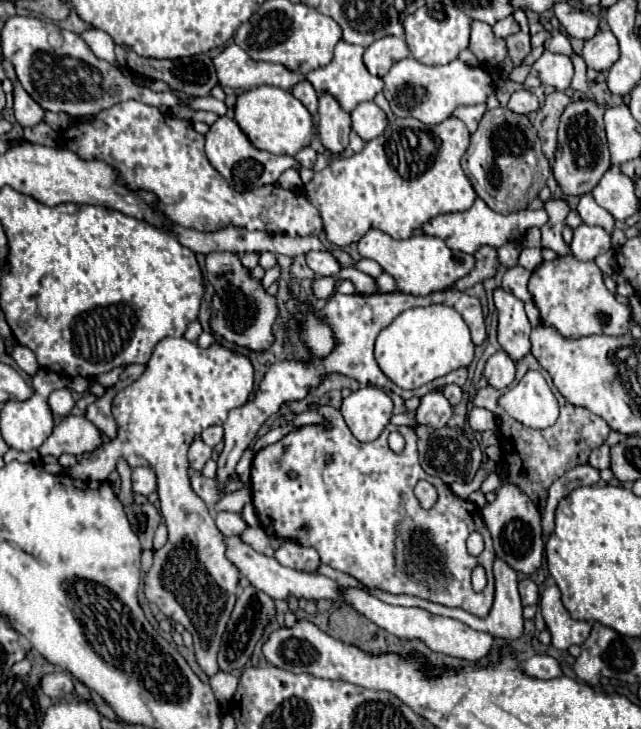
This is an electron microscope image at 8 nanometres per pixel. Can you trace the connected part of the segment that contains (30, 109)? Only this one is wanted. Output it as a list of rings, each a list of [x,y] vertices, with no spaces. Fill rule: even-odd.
[[[2,59],[2,67],[6,71],[6,77],[12,81],[14,85],[14,115],[16,115],[16,121],[22,125],[22,127],[28,127],[28,125],[38,125],[38,121],[42,121],[44,117],[44,111],[38,107],[38,103],[22,89],[16,73],[14,73],[14,65],[8,61],[8,59]]]

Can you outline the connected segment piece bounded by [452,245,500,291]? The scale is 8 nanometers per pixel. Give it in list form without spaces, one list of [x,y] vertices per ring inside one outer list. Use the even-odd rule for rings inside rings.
[[[484,245],[480,251],[474,253],[474,257],[476,257],[476,267],[474,267],[474,271],[472,271],[468,277],[460,279],[456,285],[452,285],[452,289],[464,291],[464,289],[472,287],[474,283],[478,283],[478,281],[482,281],[482,279],[486,281],[486,279],[490,279],[490,277],[496,275],[496,271],[498,271],[498,267],[500,267],[500,261],[498,261],[498,251],[496,251],[494,247]]]

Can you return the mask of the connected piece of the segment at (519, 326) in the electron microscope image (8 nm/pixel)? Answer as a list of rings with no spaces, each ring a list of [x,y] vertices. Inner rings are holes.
[[[502,289],[494,291],[494,303],[498,309],[498,343],[514,361],[518,361],[530,353],[532,325],[526,317],[524,303]]]

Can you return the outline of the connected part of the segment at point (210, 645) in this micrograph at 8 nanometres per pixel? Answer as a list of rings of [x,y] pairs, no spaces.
[[[166,337],[154,347],[154,361],[148,361],[144,373],[126,389],[118,391],[112,399],[112,415],[118,423],[118,437],[114,441],[104,443],[100,449],[86,453],[84,459],[66,469],[68,475],[82,479],[82,481],[106,481],[108,475],[116,469],[116,461],[120,457],[128,459],[134,467],[150,467],[158,477],[158,499],[160,511],[168,525],[168,541],[164,547],[154,551],[154,565],[144,575],[144,595],[150,603],[154,603],[168,619],[182,623],[194,635],[194,651],[196,661],[204,669],[206,675],[214,675],[218,671],[216,653],[220,647],[222,633],[230,619],[230,613],[236,603],[236,589],[240,581],[240,571],[236,565],[226,557],[226,537],[216,527],[208,507],[190,487],[188,479],[188,447],[196,435],[200,435],[210,425],[222,425],[226,421],[228,411],[242,407],[252,391],[254,369],[250,361],[242,355],[234,355],[232,351],[210,345],[208,349],[200,349],[196,343],[186,341],[184,337],[174,339]]]

